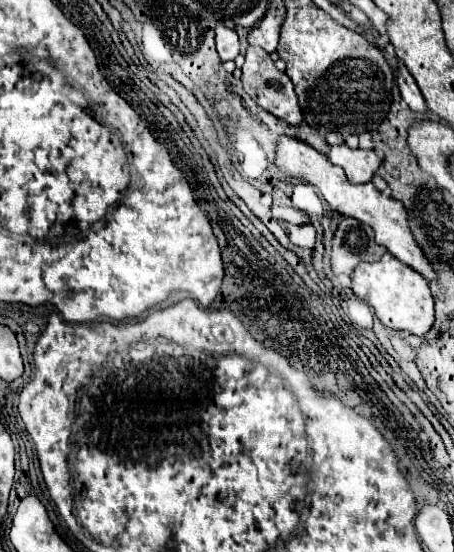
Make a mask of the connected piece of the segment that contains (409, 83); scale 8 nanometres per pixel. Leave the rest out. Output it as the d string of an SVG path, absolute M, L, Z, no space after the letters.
M399 61L397 63L397 85L399 85L399 91L401 91L401 97L403 101L413 109L413 111L425 111L425 99L415 83L415 79L411 77L411 73L407 71L407 67Z

